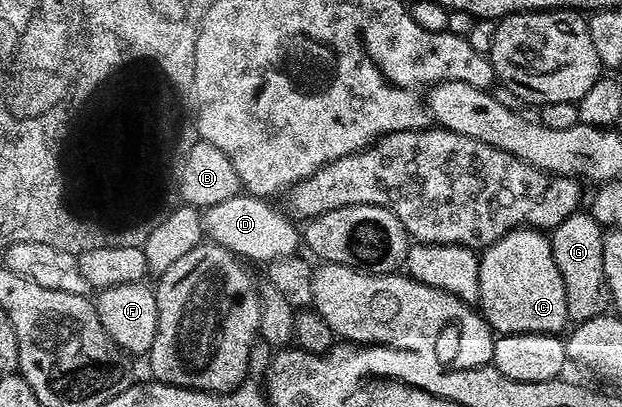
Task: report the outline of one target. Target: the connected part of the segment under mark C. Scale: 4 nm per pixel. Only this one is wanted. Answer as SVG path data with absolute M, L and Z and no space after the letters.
M536 228L508 230L503 237L484 247L479 254L479 313L498 335L502 334L555 334L570 325L567 312L567 294L563 292L563 276L555 268L548 237Z

